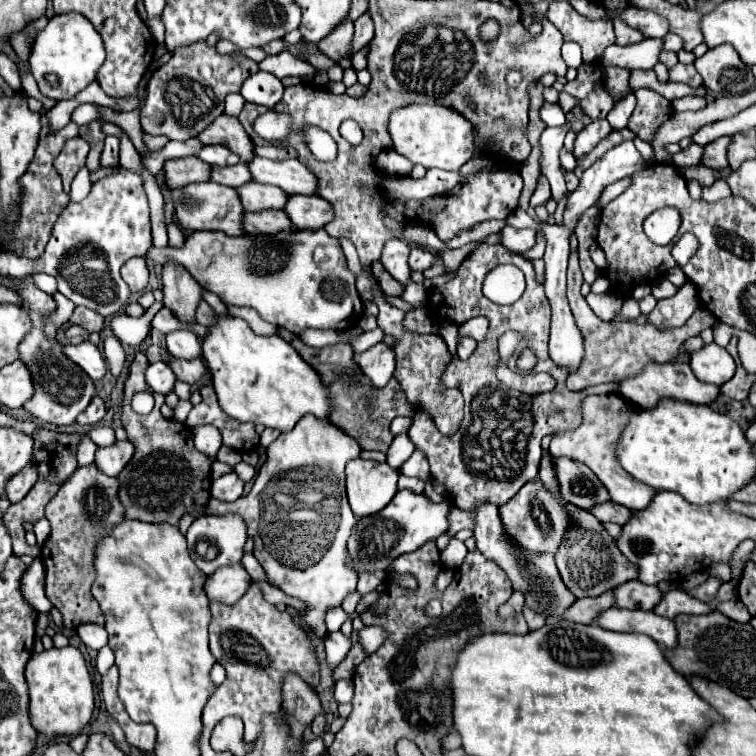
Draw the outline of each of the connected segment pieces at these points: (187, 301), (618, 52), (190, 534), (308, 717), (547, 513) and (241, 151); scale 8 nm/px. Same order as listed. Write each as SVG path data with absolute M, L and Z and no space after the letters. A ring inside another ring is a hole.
M174 262L162 266L164 306L178 314L182 322L194 322L194 312L202 300L202 286L190 276L186 268Z
M644 38L638 44L628 44L628 46L618 46L612 44L606 48L602 54L600 64L602 66L620 66L628 70L650 70L658 64L658 56L662 52L664 38Z
M228 514L228 516L200 516L192 522L186 532L188 550L196 566L204 574L212 574L220 566L240 562L246 544L246 524L242 516ZM206 540L218 548L218 556L214 560L206 560L196 552L196 542Z
M296 674L284 676L284 708L290 712L290 728L294 728L294 736L304 736L306 726L320 714L320 698L318 694Z
M528 482L520 488L520 492L504 506L500 506L500 516L506 532L526 550L534 552L556 552L564 532L570 528L570 514L566 508L538 482Z
M222 114L198 138L204 144L222 144L222 146L226 146L228 150L236 152L240 156L240 162L244 162L244 164L248 164L254 158L254 142L246 134L246 130L242 128L238 118Z

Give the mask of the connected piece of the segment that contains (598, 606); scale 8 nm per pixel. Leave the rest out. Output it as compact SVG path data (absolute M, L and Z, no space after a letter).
M612 590L606 594L600 594L596 598L580 598L566 610L564 618L578 622L578 624L592 624L604 610L612 608L614 604L616 604L616 600L614 600Z

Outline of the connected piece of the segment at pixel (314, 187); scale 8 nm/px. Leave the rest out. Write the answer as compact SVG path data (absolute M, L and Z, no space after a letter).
M256 156L248 168L256 182L278 186L288 194L318 194L318 178L306 166L302 166L300 160L278 162Z

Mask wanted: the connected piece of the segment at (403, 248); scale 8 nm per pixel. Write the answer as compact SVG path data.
M398 238L388 240L382 248L380 262L400 284L408 284L408 276L410 276L408 254L410 254L410 246Z

